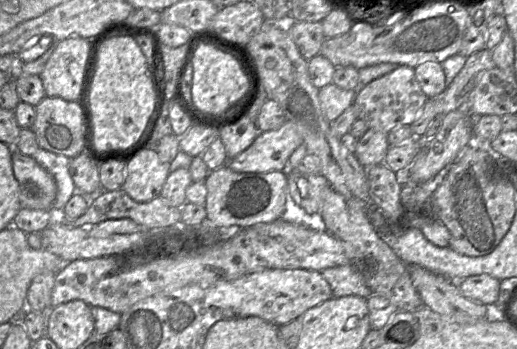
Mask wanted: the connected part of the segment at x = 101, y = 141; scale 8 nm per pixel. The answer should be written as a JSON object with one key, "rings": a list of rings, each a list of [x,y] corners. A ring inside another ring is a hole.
{"rings":[[[116,37],[101,46],[89,98],[93,143],[99,153],[126,149],[139,140],[153,111],[155,95],[146,58],[135,39]]]}

